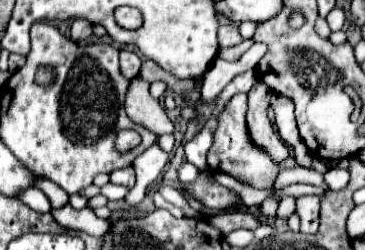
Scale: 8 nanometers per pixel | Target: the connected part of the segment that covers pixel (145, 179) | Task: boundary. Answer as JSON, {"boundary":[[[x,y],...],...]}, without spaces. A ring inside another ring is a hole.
{"boundary":[[[157,143],[151,145],[147,151],[143,151],[141,159],[133,161],[133,169],[135,169],[137,181],[135,181],[133,189],[127,195],[127,203],[131,207],[137,207],[143,201],[147,187],[159,177],[159,173],[165,169],[167,161],[169,161],[169,155],[163,153]]]}

